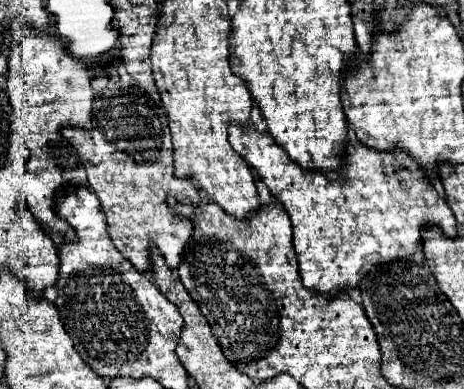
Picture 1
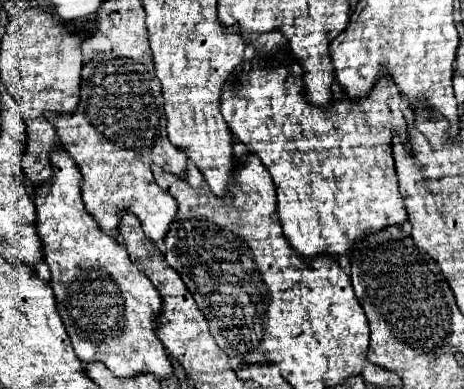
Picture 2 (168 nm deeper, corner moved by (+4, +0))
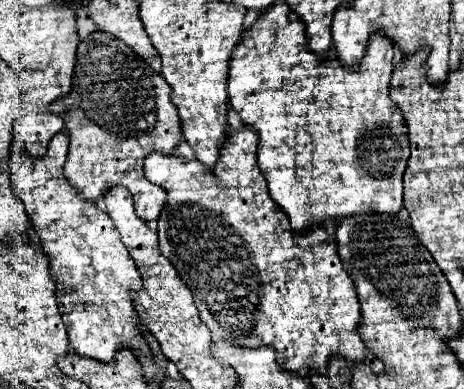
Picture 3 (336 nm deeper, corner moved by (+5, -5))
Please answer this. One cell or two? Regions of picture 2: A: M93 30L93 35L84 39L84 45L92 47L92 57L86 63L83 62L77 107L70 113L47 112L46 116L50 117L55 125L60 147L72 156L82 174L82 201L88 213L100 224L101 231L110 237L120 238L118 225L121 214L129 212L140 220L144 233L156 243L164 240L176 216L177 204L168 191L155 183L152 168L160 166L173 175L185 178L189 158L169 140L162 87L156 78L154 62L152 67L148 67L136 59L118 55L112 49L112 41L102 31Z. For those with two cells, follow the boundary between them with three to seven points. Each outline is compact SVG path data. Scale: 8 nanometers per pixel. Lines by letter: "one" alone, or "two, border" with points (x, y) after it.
A: one

